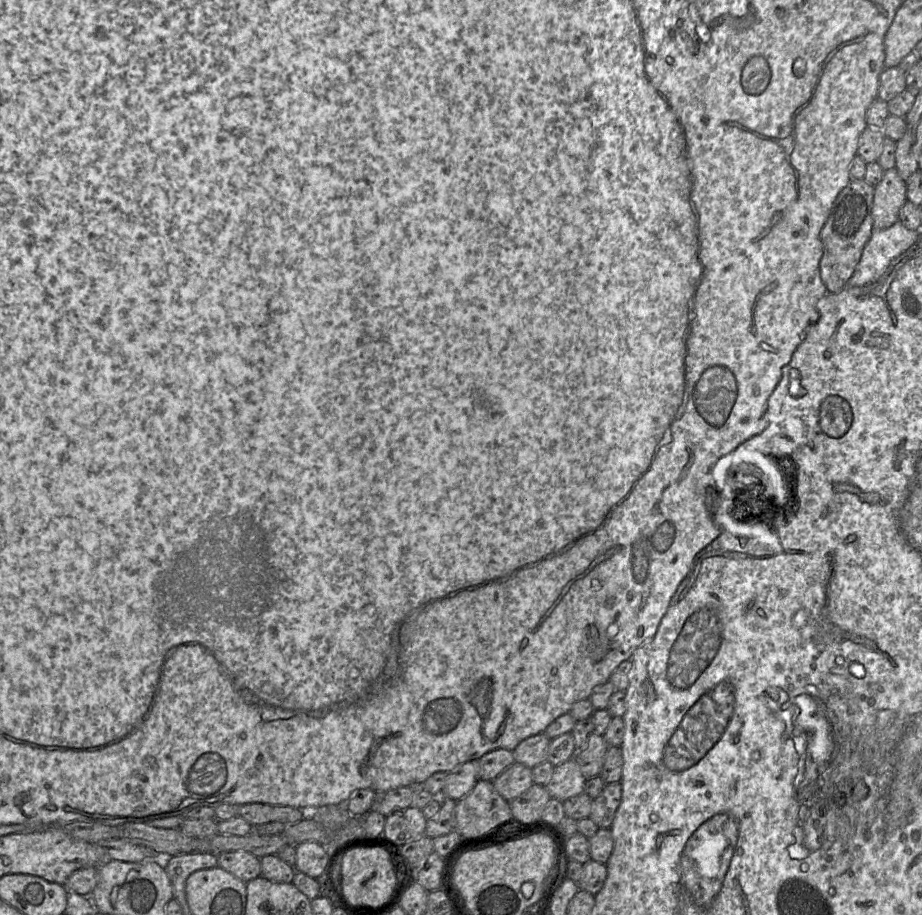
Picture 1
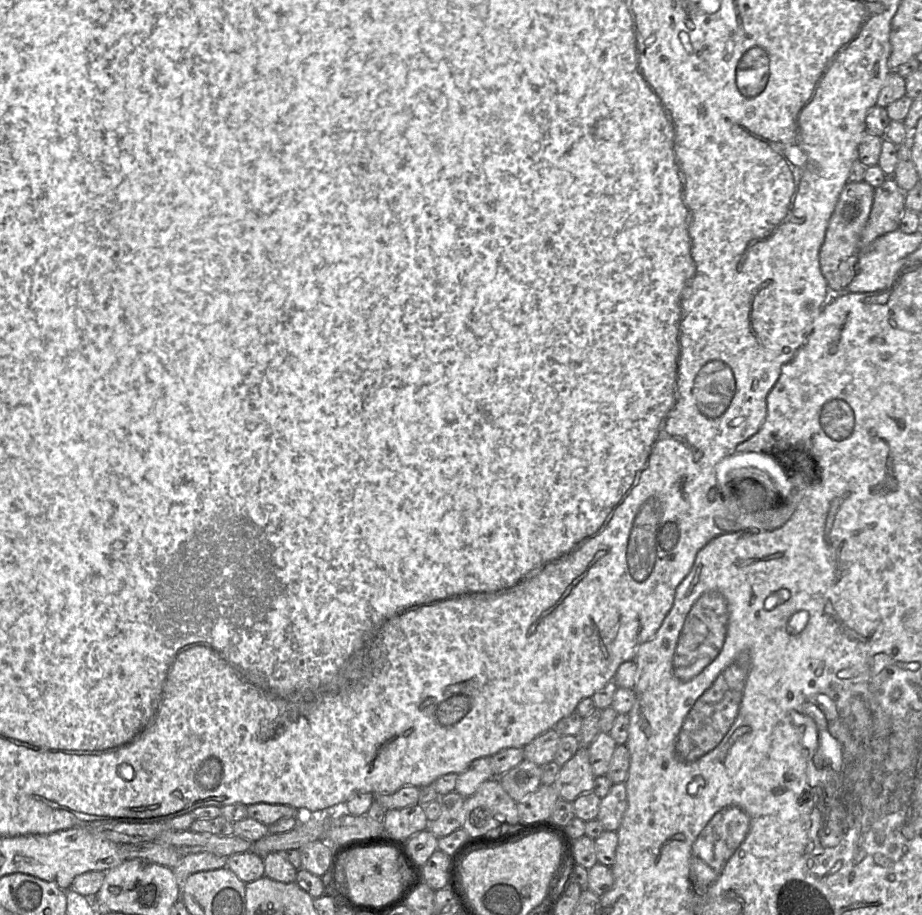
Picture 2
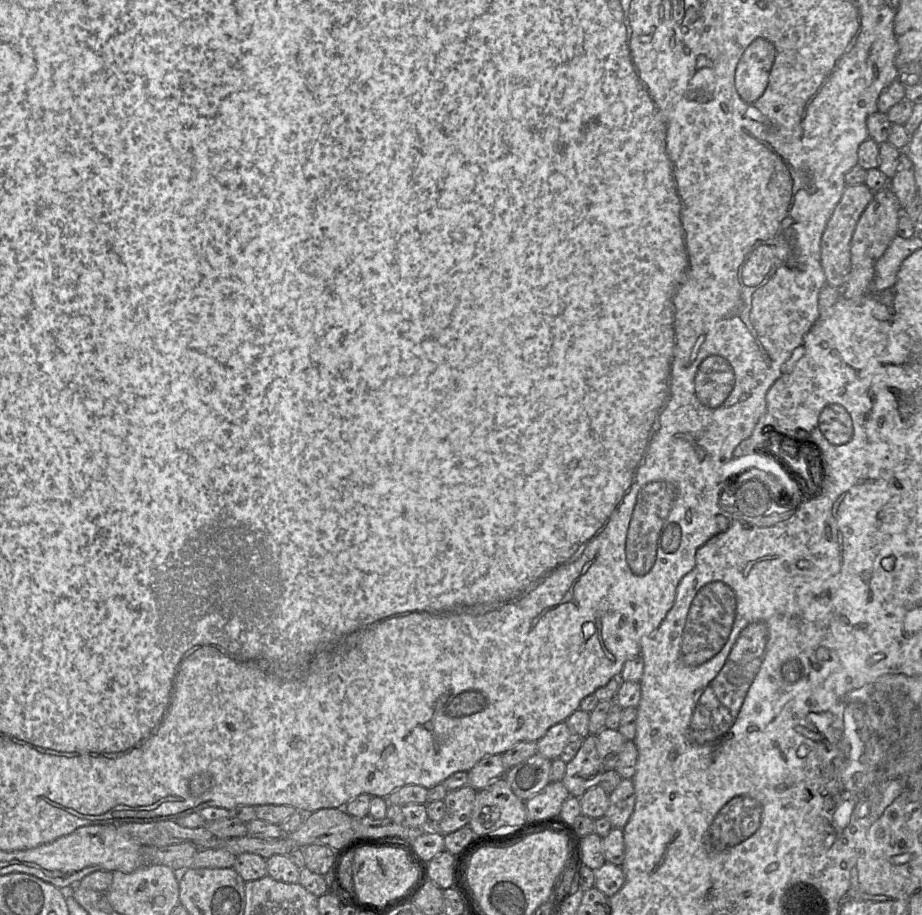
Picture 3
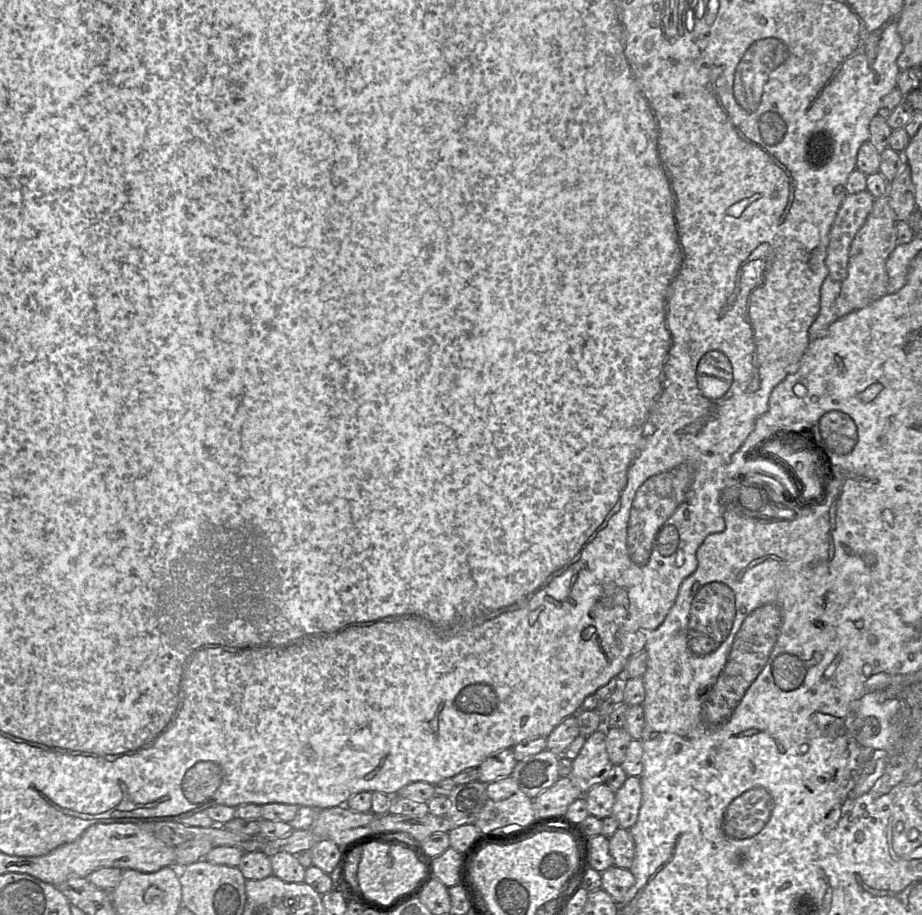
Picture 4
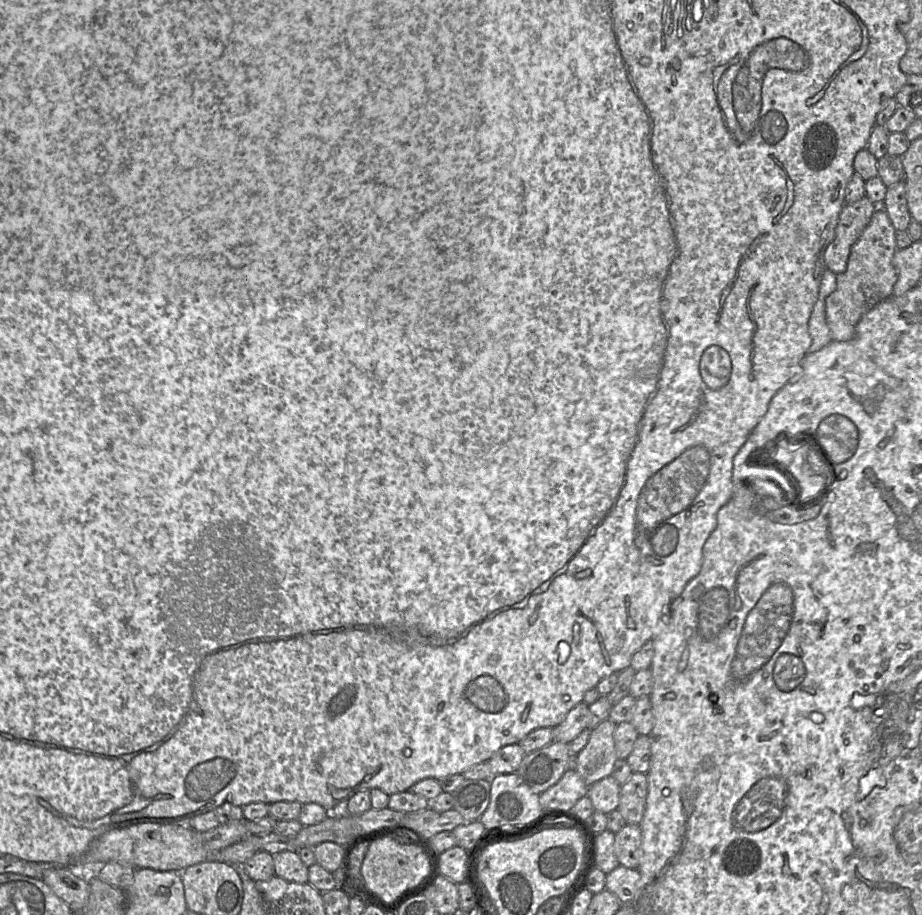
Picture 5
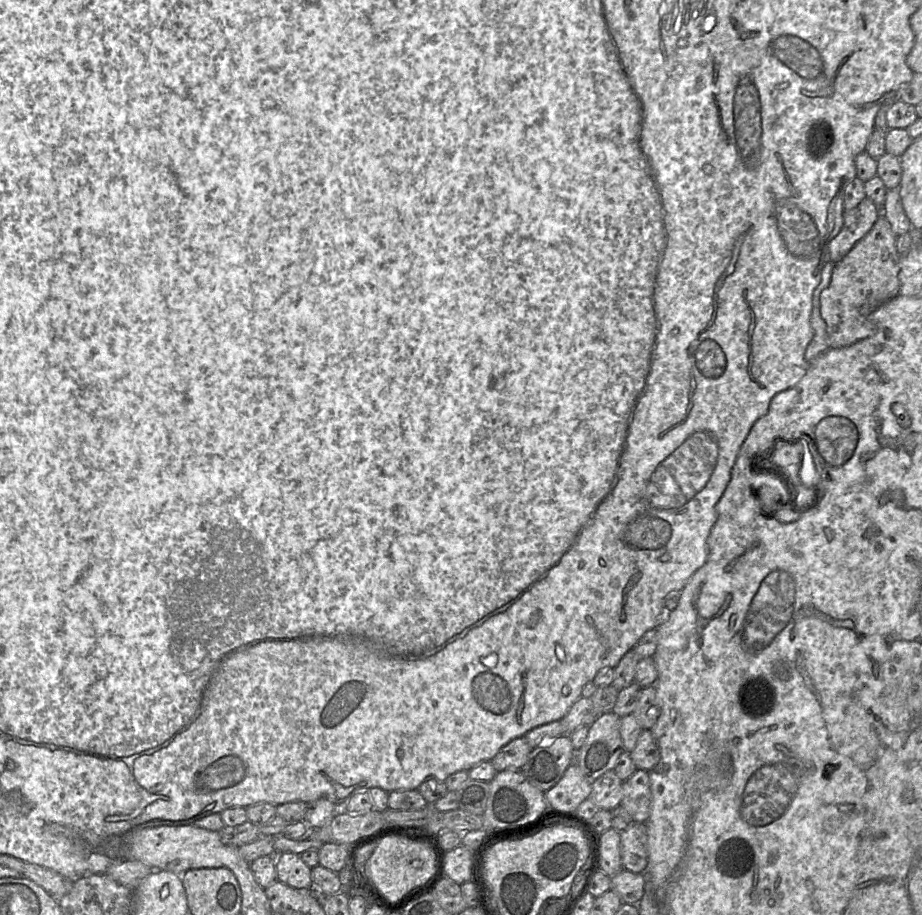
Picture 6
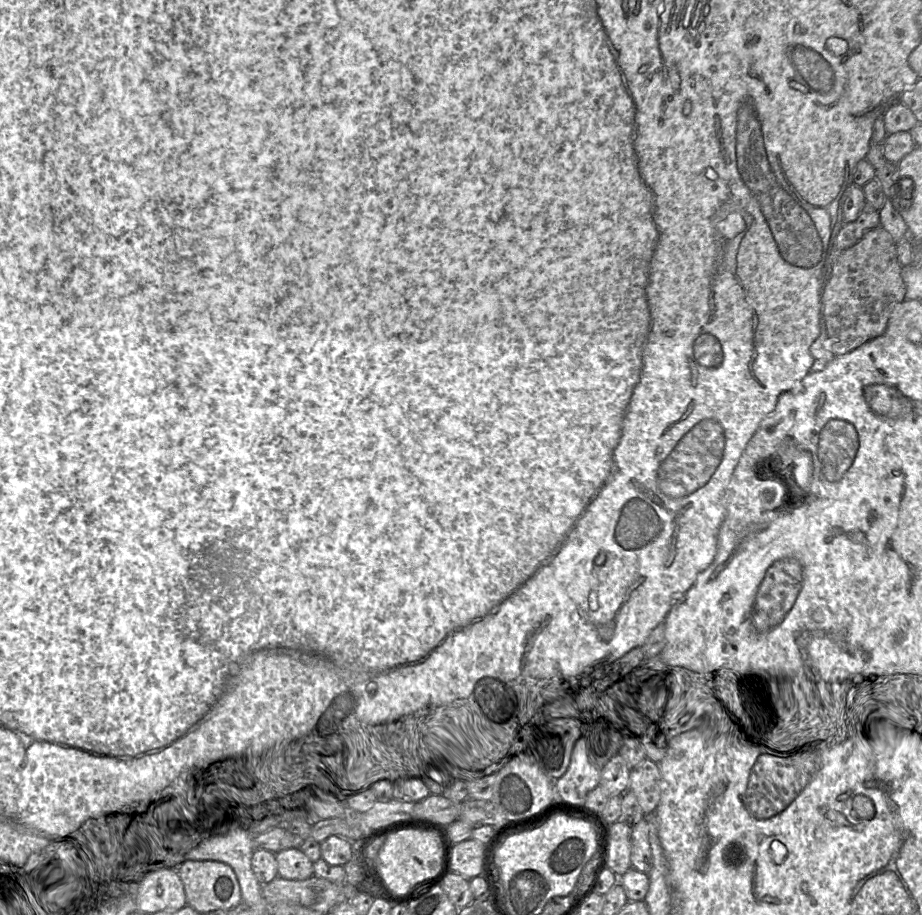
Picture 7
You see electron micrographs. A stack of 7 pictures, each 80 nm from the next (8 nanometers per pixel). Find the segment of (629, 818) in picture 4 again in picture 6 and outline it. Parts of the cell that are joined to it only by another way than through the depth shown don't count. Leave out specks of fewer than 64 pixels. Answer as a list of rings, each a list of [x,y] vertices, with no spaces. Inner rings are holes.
[[[639,770],[622,786],[622,805],[635,822],[646,823],[652,811],[652,790],[649,771]]]

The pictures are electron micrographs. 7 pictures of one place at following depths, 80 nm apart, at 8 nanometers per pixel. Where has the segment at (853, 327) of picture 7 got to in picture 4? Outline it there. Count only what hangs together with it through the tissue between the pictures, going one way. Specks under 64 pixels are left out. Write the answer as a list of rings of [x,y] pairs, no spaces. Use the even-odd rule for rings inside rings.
[[[887,195],[876,198],[865,223],[856,233],[849,251],[847,276],[836,299],[836,317],[863,309],[887,294],[886,261],[897,246],[896,217]]]

